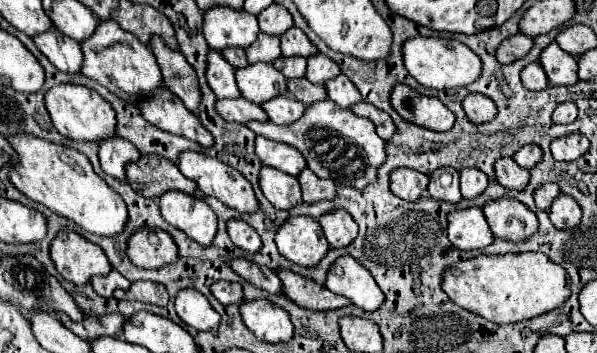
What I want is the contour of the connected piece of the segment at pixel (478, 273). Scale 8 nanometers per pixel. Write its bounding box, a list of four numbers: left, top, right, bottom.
[441,252,571,322]

